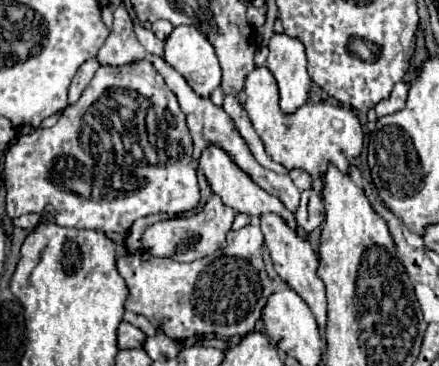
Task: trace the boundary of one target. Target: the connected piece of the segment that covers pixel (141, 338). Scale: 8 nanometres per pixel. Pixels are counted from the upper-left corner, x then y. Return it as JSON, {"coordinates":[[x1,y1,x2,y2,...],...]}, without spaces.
{"coordinates":[[128,322,120,324,120,328,118,328,118,348,120,350,124,350,124,348,142,348,144,342,146,342,146,334,140,328,136,328]]}

